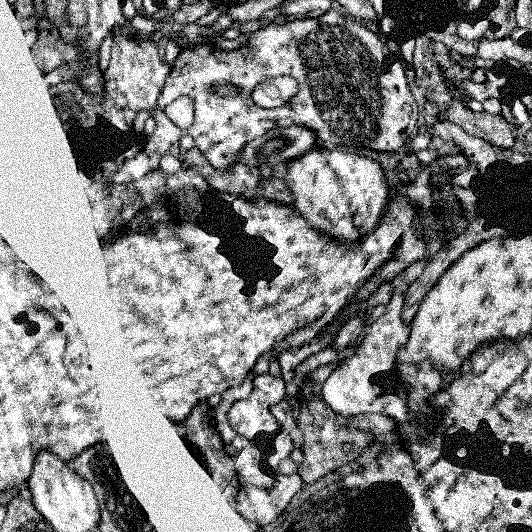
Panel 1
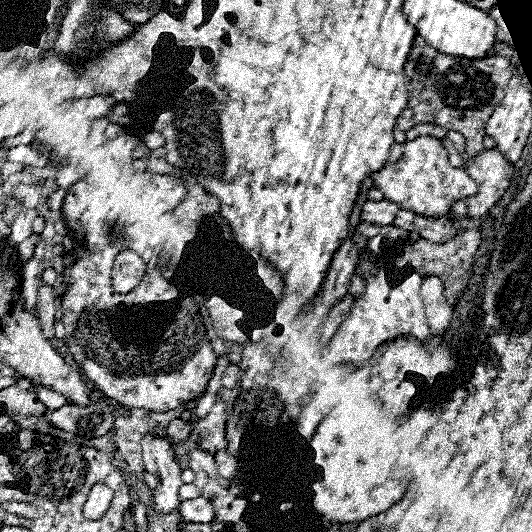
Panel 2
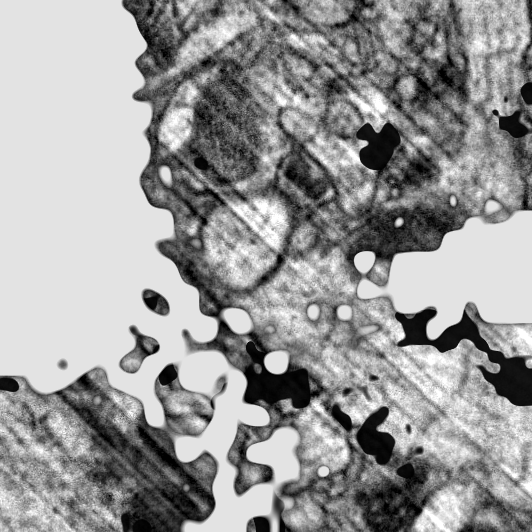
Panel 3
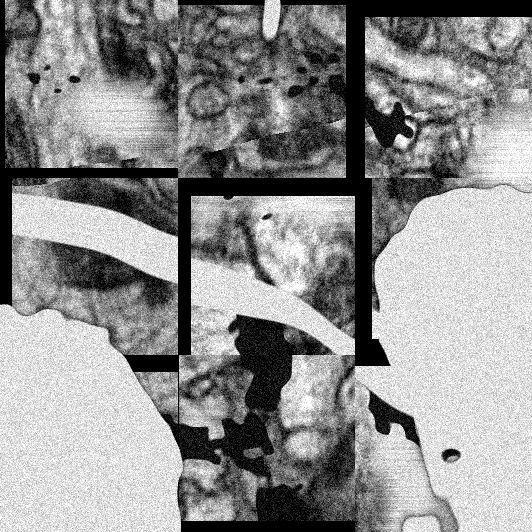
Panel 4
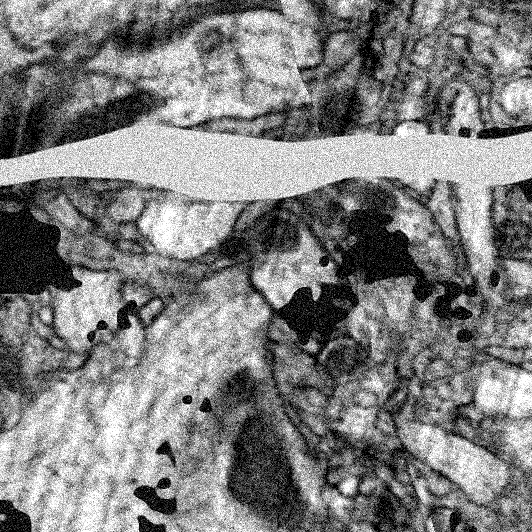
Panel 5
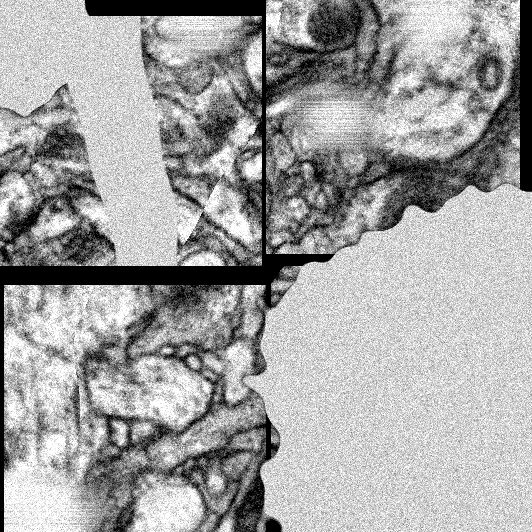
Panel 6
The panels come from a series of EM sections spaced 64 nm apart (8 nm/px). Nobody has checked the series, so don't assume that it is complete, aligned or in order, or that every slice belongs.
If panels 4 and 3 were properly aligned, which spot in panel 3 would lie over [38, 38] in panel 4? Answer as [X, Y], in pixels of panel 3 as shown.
[525, 72]

